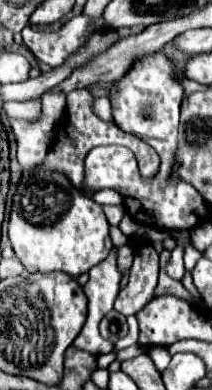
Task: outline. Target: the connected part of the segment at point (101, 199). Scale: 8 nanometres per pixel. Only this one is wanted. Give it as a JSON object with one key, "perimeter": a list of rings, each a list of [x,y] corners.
{"perimeter":[[[98,190],[98,192],[94,192],[94,196],[92,196],[98,204],[114,204],[114,206],[120,206],[122,204],[122,198],[120,198],[120,194],[116,192],[116,190]]]}

